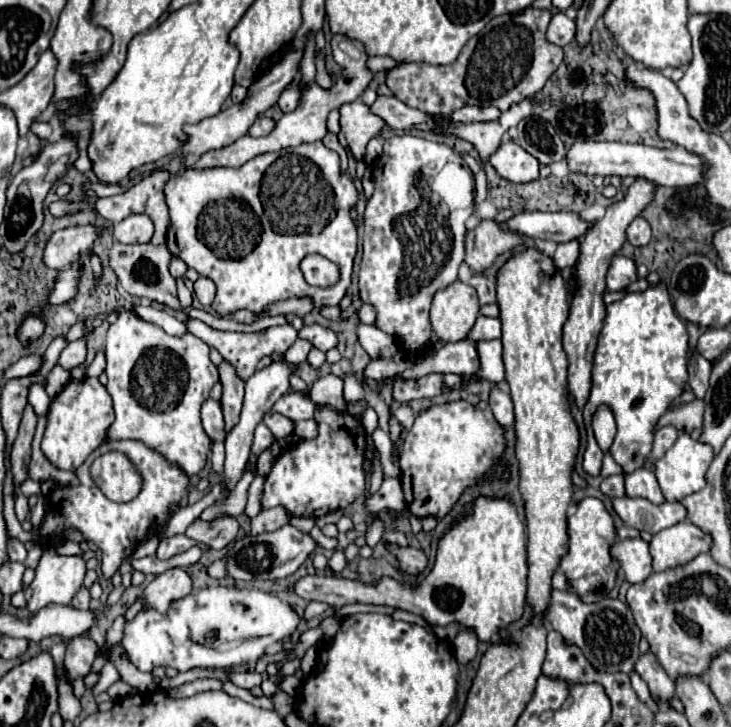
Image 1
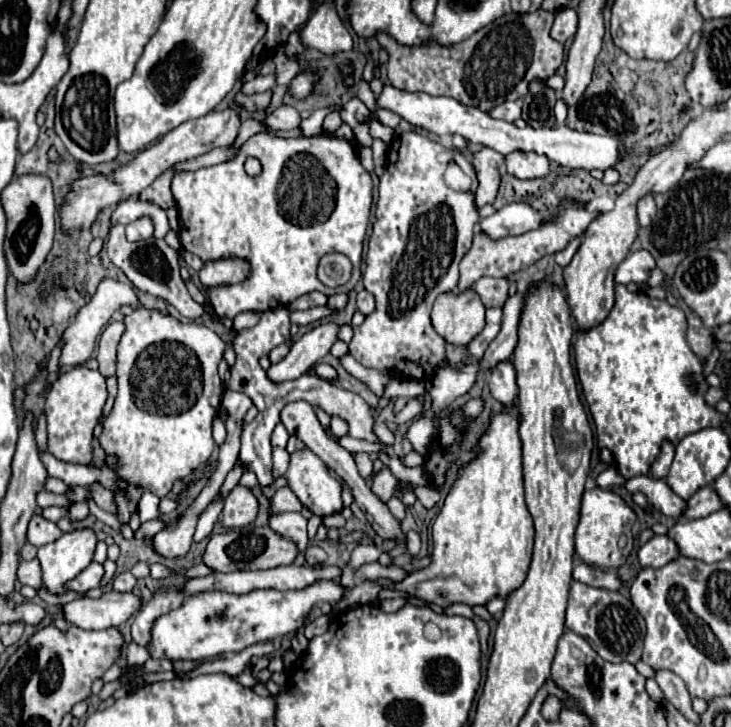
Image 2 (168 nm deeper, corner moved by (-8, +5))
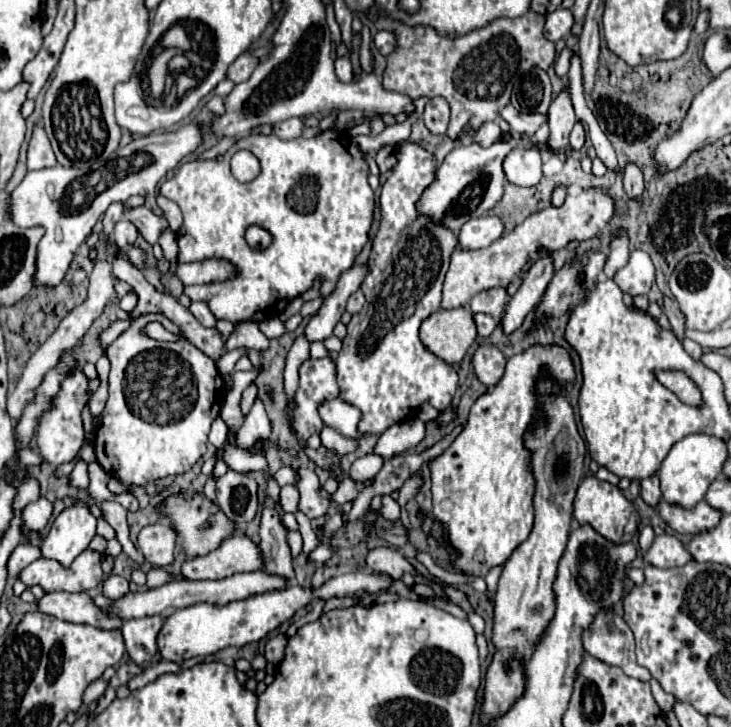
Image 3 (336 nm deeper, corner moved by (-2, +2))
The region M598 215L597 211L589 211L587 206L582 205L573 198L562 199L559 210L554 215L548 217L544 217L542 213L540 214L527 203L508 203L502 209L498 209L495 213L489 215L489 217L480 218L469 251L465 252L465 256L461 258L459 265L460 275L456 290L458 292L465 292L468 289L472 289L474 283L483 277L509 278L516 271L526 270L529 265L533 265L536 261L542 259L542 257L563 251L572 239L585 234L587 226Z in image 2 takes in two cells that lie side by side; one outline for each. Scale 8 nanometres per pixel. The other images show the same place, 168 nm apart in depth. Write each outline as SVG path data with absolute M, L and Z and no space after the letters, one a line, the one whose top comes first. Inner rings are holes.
M564 198L560 201L559 210L554 215L545 217L538 229L496 240L490 239L480 231L475 231L469 251L465 252L465 256L461 258L456 290L465 292L472 289L474 283L483 277L509 278L516 271L526 270L529 265L533 265L542 257L563 251L572 239L585 234L587 226L598 215L597 211L589 211L587 206L575 199Z
M508 203L489 217L480 218L477 231L496 240L538 229L544 219L542 213L534 210L527 203Z

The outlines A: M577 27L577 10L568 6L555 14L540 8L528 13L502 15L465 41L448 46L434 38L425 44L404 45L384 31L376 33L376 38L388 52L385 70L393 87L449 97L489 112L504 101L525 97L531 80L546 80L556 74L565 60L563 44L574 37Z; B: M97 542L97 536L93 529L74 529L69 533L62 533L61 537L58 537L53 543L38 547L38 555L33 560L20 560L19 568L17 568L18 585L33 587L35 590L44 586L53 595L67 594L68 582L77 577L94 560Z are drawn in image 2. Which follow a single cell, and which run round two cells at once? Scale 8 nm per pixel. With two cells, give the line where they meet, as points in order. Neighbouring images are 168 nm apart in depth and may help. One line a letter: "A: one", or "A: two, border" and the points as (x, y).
A: two, border (554, 14), (549, 34), (562, 44)
B: two, border (36, 557), (41, 570), (42, 585)

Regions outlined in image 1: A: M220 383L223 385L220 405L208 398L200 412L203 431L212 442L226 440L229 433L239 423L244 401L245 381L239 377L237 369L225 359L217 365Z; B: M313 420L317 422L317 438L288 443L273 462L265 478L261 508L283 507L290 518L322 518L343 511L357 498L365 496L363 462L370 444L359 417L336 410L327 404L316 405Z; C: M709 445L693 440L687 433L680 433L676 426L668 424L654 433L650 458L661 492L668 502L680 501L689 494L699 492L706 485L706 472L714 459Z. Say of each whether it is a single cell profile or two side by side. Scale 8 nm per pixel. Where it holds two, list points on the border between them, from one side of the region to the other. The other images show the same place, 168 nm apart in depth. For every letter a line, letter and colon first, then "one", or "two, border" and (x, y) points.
A: two, border (220, 404), (223, 418), (226, 432)
B: one
C: two, border (680, 433), (662, 456), (653, 462)

